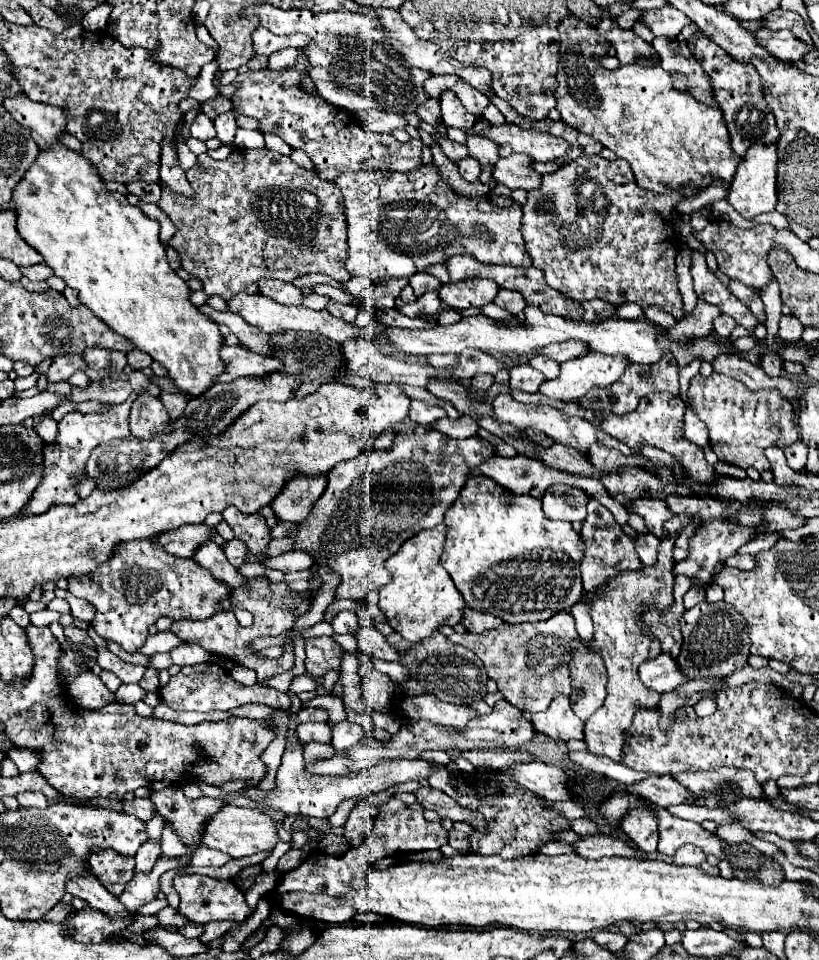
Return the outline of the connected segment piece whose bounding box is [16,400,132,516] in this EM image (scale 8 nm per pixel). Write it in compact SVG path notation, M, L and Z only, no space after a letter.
M126 400L124 404L114 404L106 412L96 412L96 414L80 414L80 412L70 412L58 422L58 436L52 444L46 444L44 448L44 478L40 486L32 492L28 504L16 514L16 516L32 516L32 514L42 514L50 506L56 504L76 504L78 494L74 490L76 478L84 476L84 464L88 462L88 456L92 450L100 444L106 444L114 438L120 436L130 436L128 428L128 412L130 412L132 402Z

